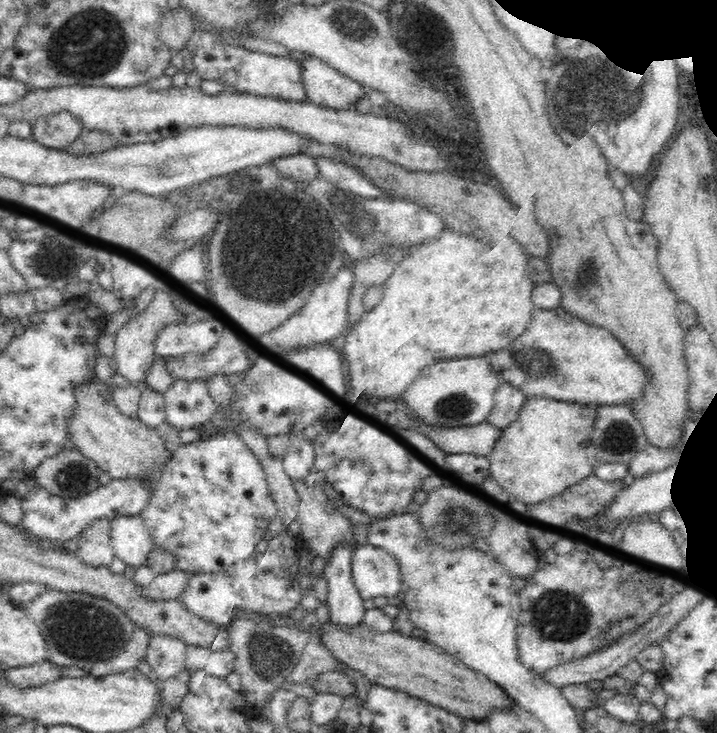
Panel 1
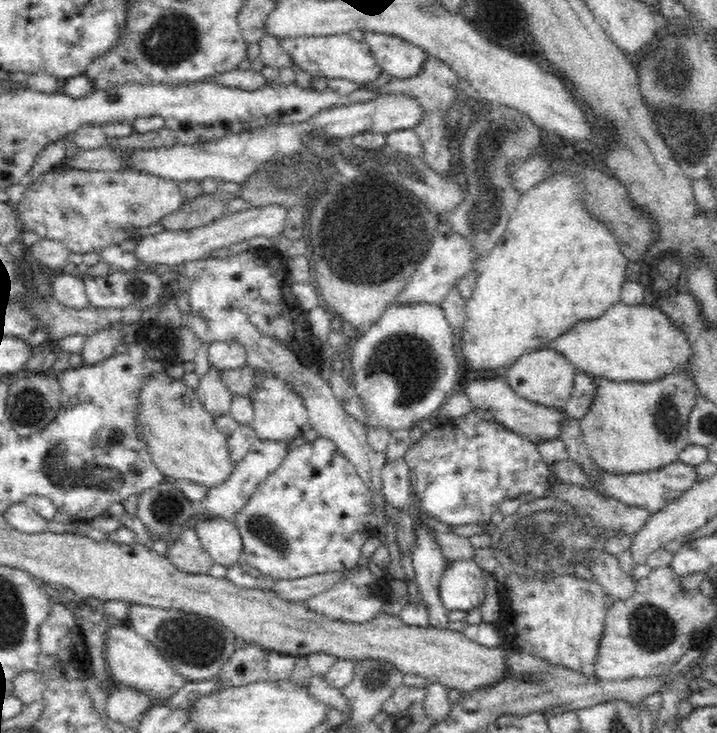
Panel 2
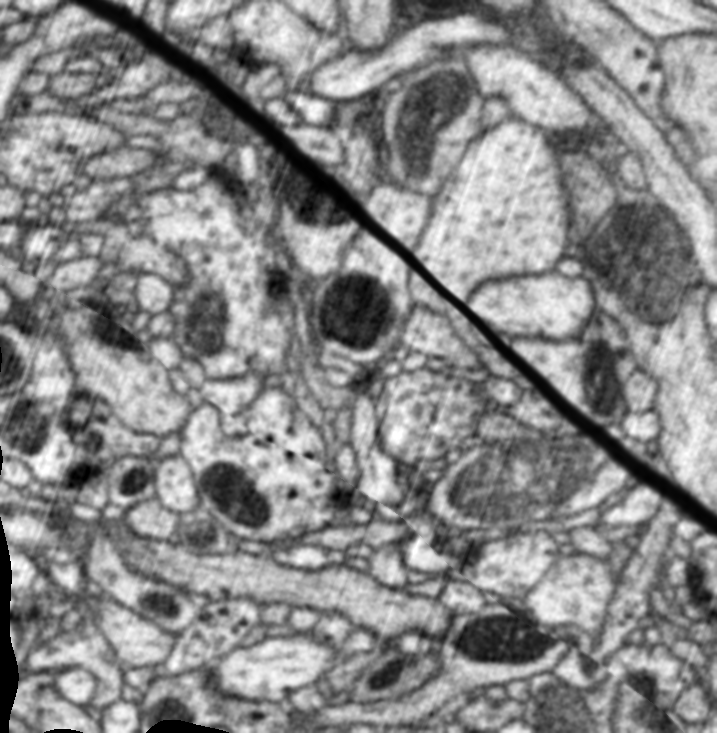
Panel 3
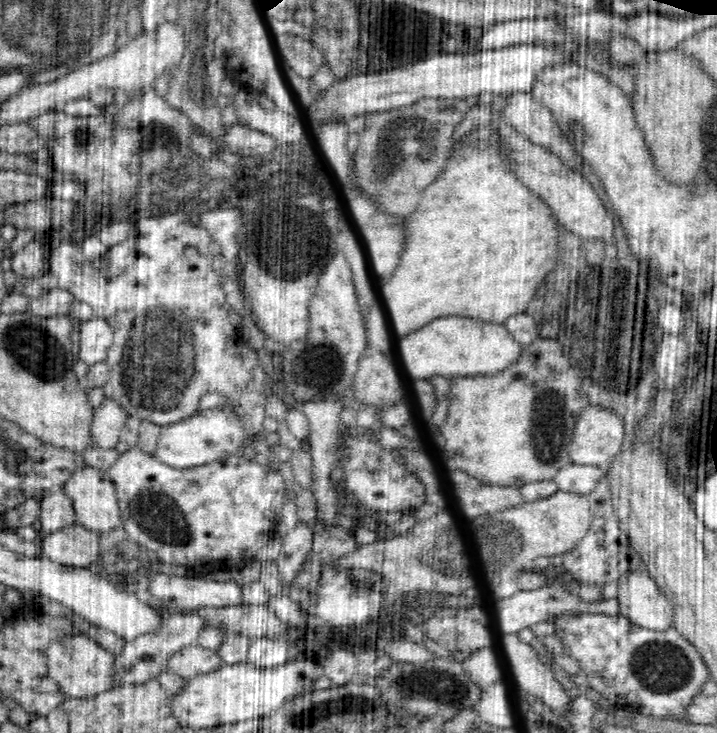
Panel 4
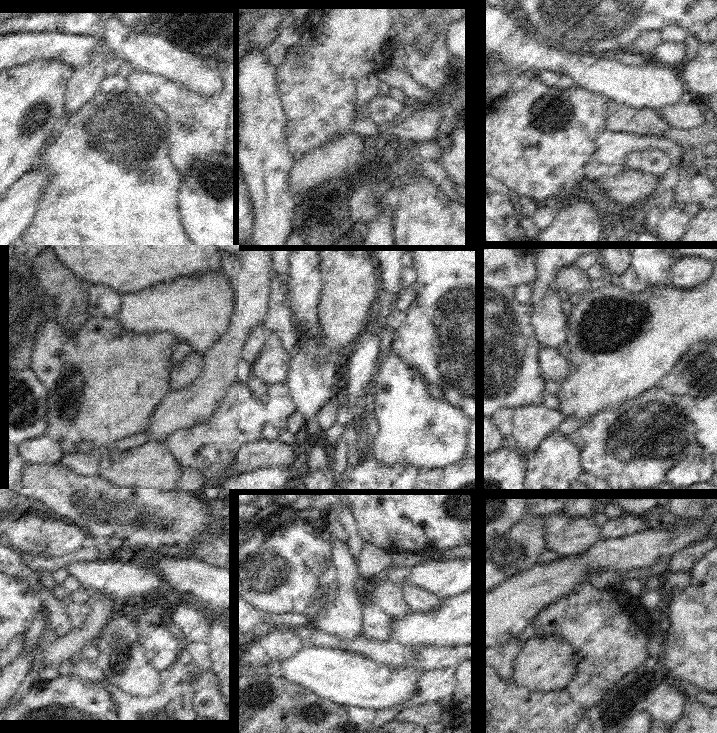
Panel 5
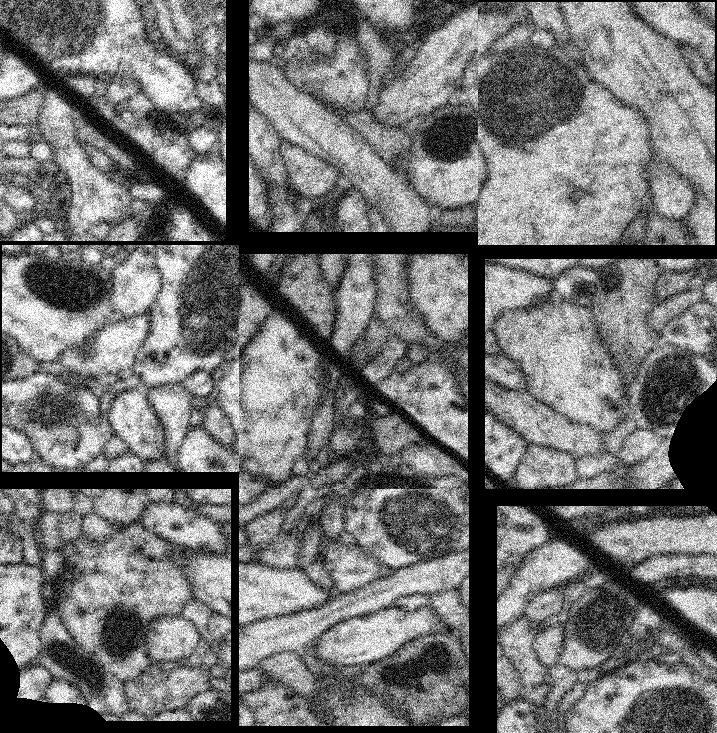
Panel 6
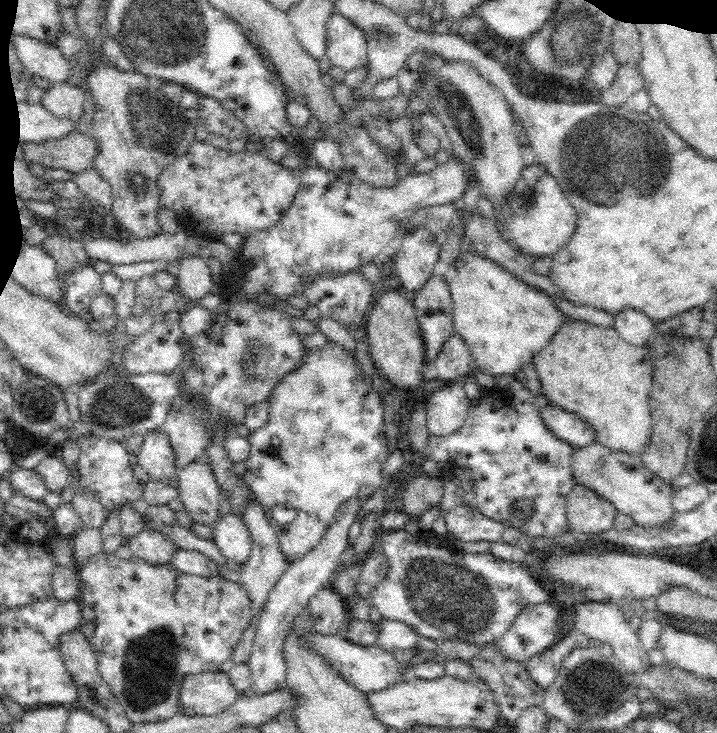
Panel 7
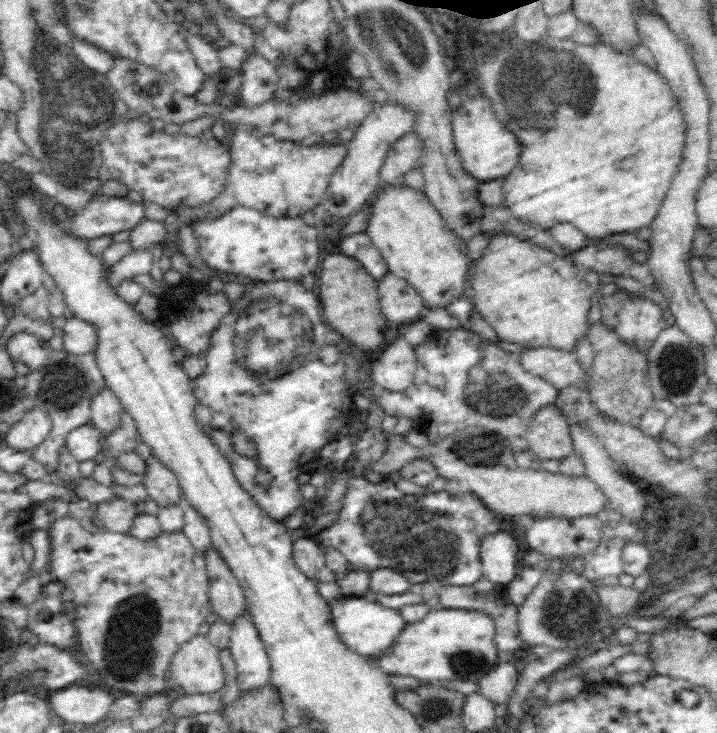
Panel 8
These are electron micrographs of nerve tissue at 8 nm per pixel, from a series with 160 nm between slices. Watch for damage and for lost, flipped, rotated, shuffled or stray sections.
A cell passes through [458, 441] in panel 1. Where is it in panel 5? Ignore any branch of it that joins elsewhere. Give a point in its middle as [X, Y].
[272, 364]

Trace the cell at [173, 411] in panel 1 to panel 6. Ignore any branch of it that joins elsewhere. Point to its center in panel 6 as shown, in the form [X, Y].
[216, 282]

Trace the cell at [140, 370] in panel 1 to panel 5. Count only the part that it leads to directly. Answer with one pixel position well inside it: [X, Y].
[530, 424]

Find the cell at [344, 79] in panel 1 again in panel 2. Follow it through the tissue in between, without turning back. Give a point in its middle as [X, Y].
[398, 58]

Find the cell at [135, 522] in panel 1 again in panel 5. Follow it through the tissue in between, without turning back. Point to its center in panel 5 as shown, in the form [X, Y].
[555, 464]

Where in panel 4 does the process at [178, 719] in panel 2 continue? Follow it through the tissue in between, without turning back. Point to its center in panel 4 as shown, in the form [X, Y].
[146, 657]

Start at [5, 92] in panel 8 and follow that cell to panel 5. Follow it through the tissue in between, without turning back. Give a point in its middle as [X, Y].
[706, 74]

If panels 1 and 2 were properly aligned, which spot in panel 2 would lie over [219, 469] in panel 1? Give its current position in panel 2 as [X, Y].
[315, 476]

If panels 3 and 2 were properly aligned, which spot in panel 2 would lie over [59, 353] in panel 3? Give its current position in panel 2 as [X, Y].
[89, 393]

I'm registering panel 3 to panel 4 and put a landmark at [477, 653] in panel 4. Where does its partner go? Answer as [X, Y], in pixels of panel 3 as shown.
[526, 591]

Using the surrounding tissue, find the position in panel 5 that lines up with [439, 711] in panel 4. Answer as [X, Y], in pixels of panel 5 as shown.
[193, 682]

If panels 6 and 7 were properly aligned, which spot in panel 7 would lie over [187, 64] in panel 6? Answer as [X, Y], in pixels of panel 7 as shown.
[291, 94]

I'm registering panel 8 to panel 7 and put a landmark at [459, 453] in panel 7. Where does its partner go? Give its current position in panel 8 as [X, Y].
[415, 396]

